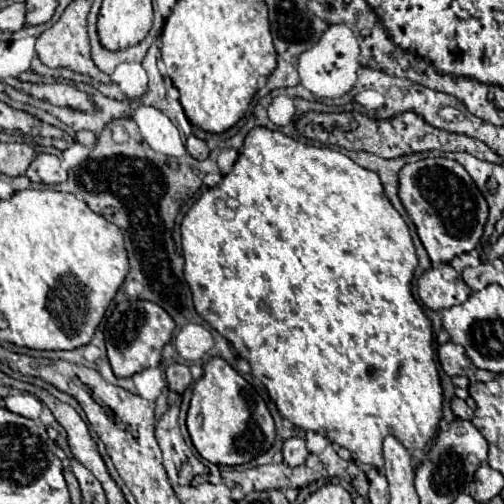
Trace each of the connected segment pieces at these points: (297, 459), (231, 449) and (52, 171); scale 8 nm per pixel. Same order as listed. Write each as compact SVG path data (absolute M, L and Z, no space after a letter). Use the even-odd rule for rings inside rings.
M290 437L284 441L284 447L282 447L282 455L284 455L284 463L288 467L298 467L306 461L308 457L308 451L306 451L306 443L304 439L300 437Z
M220 357L210 359L204 365L202 379L194 383L186 425L200 457L216 465L244 465L266 453L276 439L274 421L264 399Z
M48 153L38 155L30 167L26 169L26 177L32 183L46 183L46 185L54 185L54 183L62 183L66 181L66 171L60 167L60 159Z

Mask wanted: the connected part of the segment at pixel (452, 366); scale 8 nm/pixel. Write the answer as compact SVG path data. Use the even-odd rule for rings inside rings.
M452 341L444 343L438 347L438 359L442 369L454 377L454 375L462 375L466 373L466 369L472 369L472 361L466 357L466 351L462 345L456 345Z

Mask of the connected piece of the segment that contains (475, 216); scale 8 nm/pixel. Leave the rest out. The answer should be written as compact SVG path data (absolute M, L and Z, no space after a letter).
M428 157L406 165L400 171L400 199L432 263L450 263L454 257L472 251L488 221L488 203L484 195L466 169L458 161L446 157Z

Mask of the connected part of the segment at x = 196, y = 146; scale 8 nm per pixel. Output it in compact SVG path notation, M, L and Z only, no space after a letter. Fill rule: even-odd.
M190 135L190 137L186 139L186 149L188 149L188 153L190 153L194 159L198 159L198 161L208 159L208 155L210 155L208 145L206 145L202 139L194 137L194 135Z

